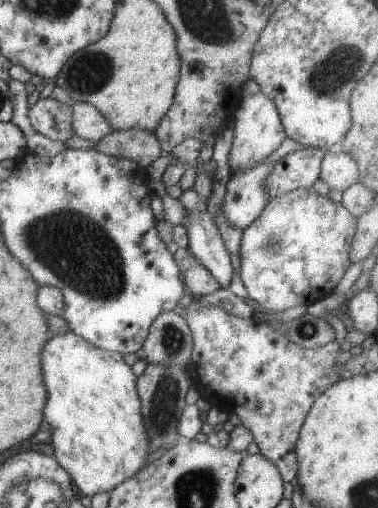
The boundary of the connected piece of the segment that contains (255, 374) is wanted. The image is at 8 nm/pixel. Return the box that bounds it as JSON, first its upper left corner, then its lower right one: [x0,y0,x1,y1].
[183,299,352,483]

